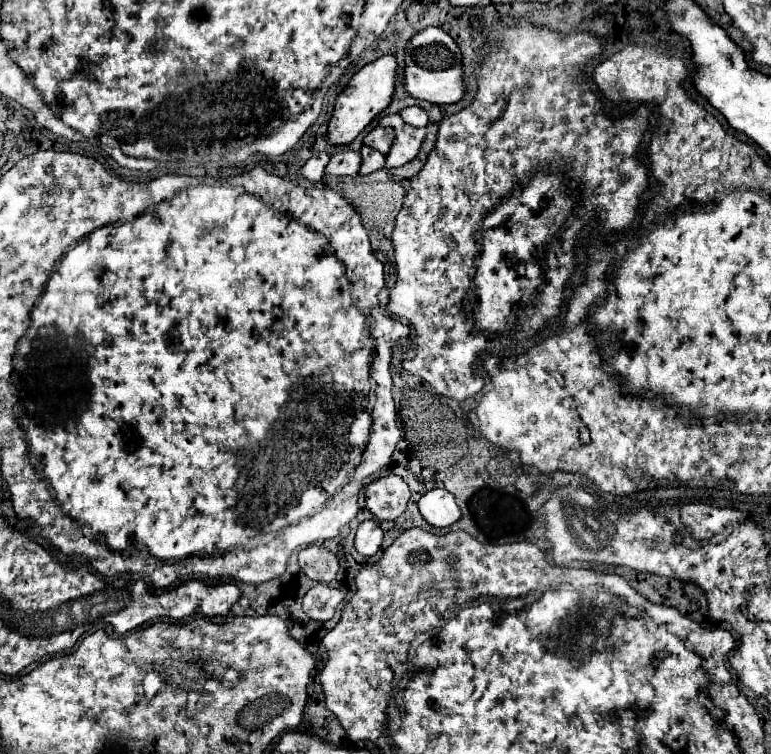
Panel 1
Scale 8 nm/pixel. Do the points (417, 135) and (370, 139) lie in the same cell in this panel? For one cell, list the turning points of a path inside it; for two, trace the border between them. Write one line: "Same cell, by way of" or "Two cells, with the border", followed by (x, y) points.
Two cells, with the border (379, 126), (382, 126), (382, 128), (391, 127), (396, 132), (393, 146), (391, 146), (391, 150), (386, 155)

